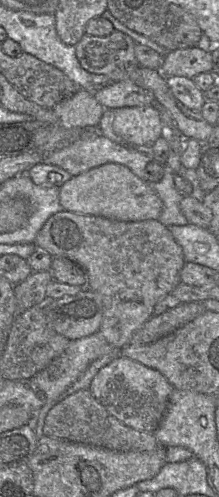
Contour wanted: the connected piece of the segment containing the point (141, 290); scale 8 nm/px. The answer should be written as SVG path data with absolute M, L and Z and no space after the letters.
M63 210L53 214L46 221L38 232L34 244L52 257L68 258L84 269L87 278L86 287L99 295L102 300L103 317L99 332L114 348L128 345L134 333L154 315L156 303L181 283L180 272L186 263L181 246L168 227L159 220L122 222Z

